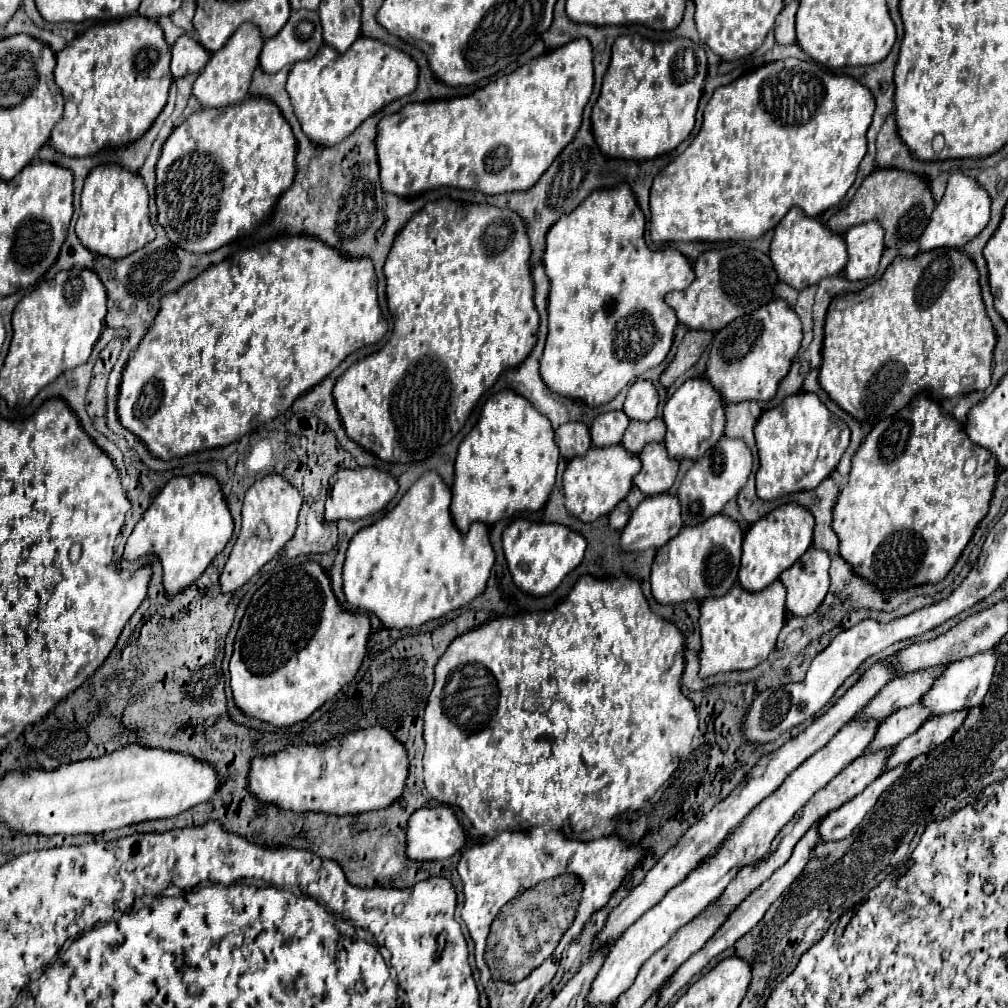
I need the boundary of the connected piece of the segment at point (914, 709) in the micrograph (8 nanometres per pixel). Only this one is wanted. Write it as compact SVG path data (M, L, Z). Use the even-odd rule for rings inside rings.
M920 701L894 711L890 717L882 721L872 741L872 747L868 747L866 751L876 751L876 749L898 745L900 741L904 741L904 737L910 737L928 717L930 717L930 709L922 705Z

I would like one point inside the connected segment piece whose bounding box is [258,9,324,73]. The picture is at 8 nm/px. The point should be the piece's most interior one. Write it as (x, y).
(301, 37)

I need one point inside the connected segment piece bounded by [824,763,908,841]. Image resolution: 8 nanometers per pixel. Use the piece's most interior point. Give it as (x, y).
(841, 822)

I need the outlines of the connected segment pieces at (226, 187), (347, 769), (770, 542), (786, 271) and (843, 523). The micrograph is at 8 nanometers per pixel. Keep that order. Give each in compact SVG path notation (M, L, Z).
M250 97L238 105L230 105L226 109L200 109L196 113L192 113L182 125L178 125L172 135L168 137L168 141L164 143L162 147L162 153L160 153L160 159L156 163L156 205L158 205L158 223L164 227L164 231L168 233L168 237L180 245L184 251L190 251L190 253L196 253L196 255L202 255L202 253L210 253L210 251L216 251L224 245L228 245L232 239L236 239L242 231L244 235L252 233L258 229L260 223L264 223L274 207L276 207L276 201L278 197L292 185L294 181L294 175L296 175L296 163L294 163L294 157L296 157L296 139L292 135L292 129L288 125L288 121L282 117L280 109L268 101L266 97Z
M370 727L348 737L330 739L324 745L290 745L270 757L254 757L248 771L248 791L262 803L272 803L288 811L314 811L330 815L358 815L392 805L402 797L408 775L408 757L404 745L384 727Z
M796 503L782 505L770 511L760 521L756 521L744 537L742 565L738 571L740 585L752 593L766 589L772 581L780 577L784 569L788 569L794 561L798 561L800 555L806 553L806 549L812 545L812 529L814 529L812 513L808 513L804 507Z
M790 209L780 225L774 229L774 239L770 245L770 259L778 273L778 279L790 287L802 291L816 285L820 279L838 275L846 265L846 245L844 237L828 231L820 221L806 217L800 209Z
M918 395L900 413L880 421L868 433L868 437L864 439L864 443L860 445L860 449L852 457L850 479L848 479L848 485L838 495L838 501L834 505L834 521L832 521L832 529L840 539L840 555L846 559L846 563L852 565L852 569L854 569L854 573L858 577L864 577L866 581L872 581L878 589L902 591L902 589L918 587L918 585L924 585L924 583L938 583L956 565L956 561L962 555L964 547L972 539L976 525L986 517L986 513L989 511L990 499L992 499L992 491L994 491L994 483L996 483L996 459L994 459L994 455L988 449L972 443L968 439L968 435L964 433L964 429L958 425L958 421L954 421L952 417L946 417L942 413L940 405L934 399L930 399L926 395Z

